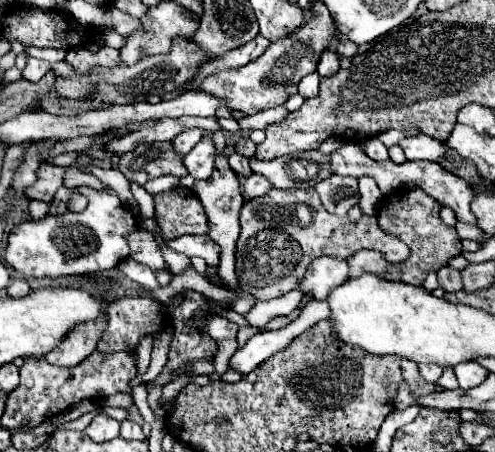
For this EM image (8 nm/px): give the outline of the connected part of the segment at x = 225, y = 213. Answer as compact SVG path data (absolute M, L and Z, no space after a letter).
M218 130L218 132L210 132L210 138L218 144L218 160L214 164L214 172L208 180L200 180L194 184L194 192L196 196L200 198L204 210L206 210L206 216L208 216L208 222L210 222L210 230L208 230L208 236L222 248L220 252L220 264L218 264L218 276L220 276L220 284L224 288L230 288L230 290L236 290L238 288L238 276L236 276L236 258L234 258L234 252L236 252L236 240L238 240L238 234L240 234L240 210L242 210L242 204L244 204L244 198L240 194L240 182L234 174L234 170L228 166L228 160L224 158L222 150L224 150L224 132Z

